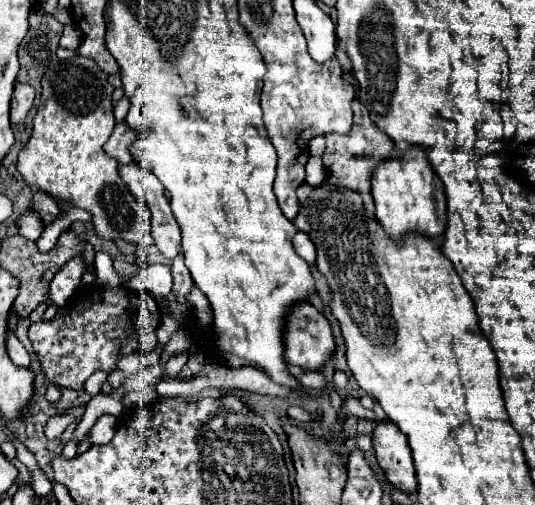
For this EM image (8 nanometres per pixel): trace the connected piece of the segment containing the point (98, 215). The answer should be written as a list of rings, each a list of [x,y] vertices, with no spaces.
[[[75,55],[67,61],[61,61],[57,69],[47,71],[41,79],[41,101],[37,113],[33,115],[33,133],[29,143],[19,153],[17,171],[33,191],[41,189],[55,199],[71,201],[75,207],[89,211],[93,215],[93,225],[101,237],[107,239],[121,237],[129,243],[153,245],[151,213],[141,201],[137,201],[135,195],[131,195],[123,179],[117,175],[119,163],[103,153],[103,143],[109,139],[115,127],[111,93],[113,87],[107,81],[107,73],[103,73],[93,59],[87,59],[83,55]]]

